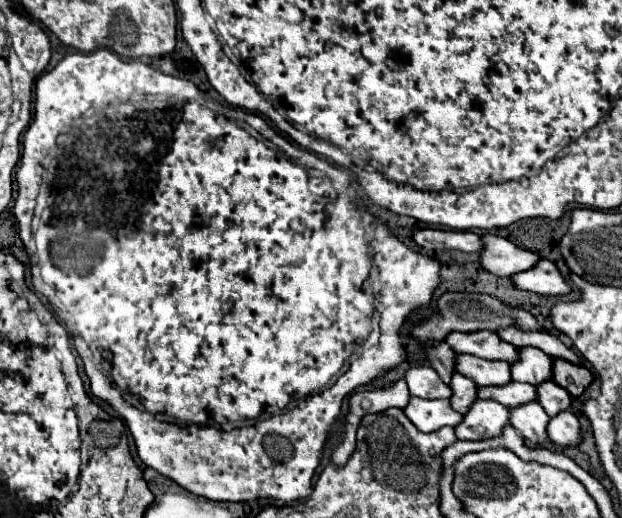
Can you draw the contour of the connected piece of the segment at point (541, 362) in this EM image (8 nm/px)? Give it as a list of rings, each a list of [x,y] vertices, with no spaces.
[[[522,348],[522,360],[512,364],[512,380],[538,386],[552,380],[552,356],[536,348]]]

